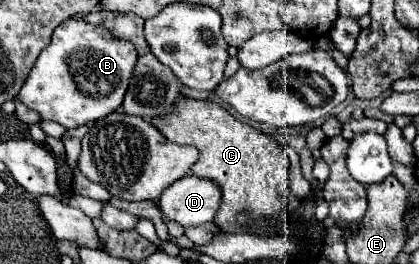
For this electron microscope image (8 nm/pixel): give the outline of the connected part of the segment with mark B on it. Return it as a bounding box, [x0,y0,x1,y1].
[16,19,138,127]

